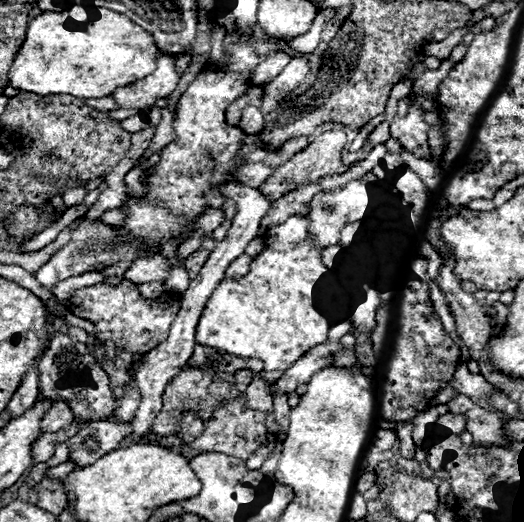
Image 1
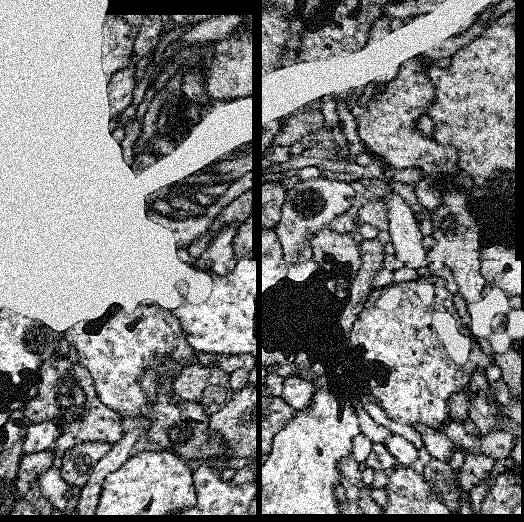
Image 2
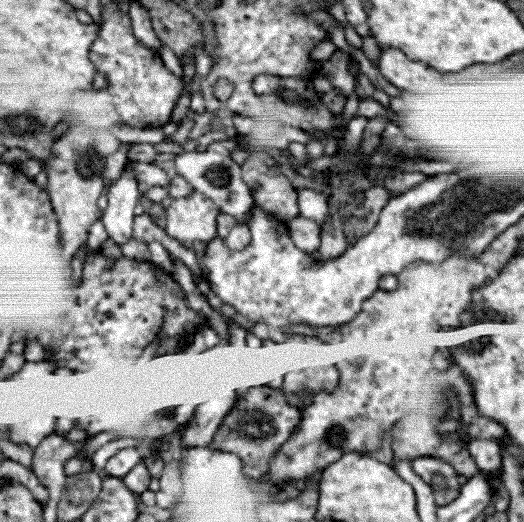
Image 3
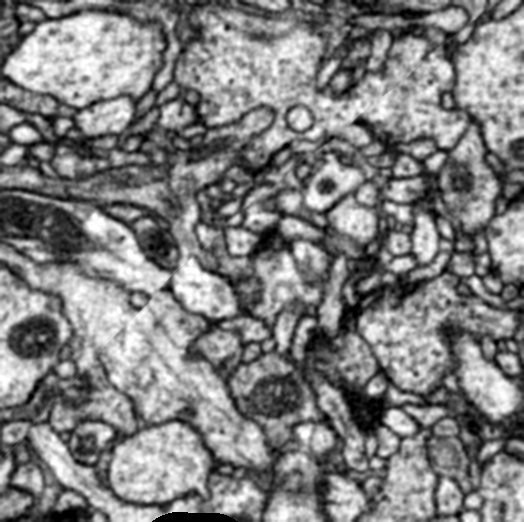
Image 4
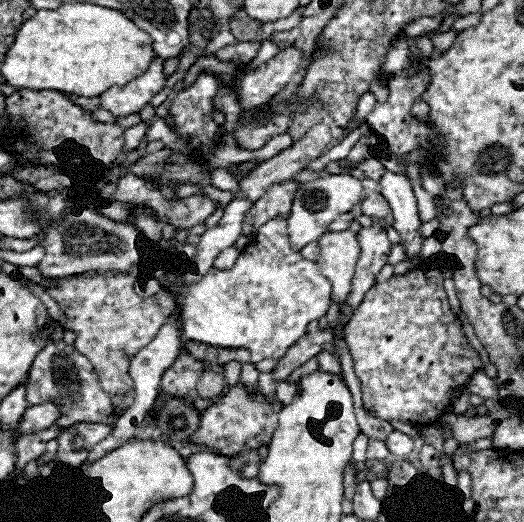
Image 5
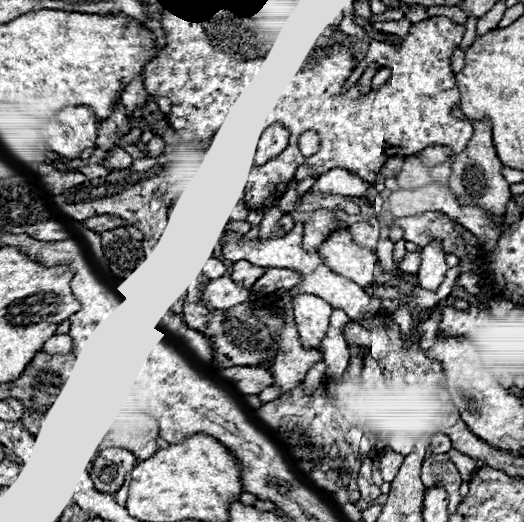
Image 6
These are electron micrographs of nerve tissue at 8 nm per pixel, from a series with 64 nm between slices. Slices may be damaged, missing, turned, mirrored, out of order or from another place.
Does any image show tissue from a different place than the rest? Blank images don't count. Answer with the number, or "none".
none

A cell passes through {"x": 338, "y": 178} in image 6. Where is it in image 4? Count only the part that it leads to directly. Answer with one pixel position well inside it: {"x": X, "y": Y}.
{"x": 358, "y": 136}

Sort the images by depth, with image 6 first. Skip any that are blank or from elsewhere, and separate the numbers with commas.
6, 4, 3, 2, 5, 1

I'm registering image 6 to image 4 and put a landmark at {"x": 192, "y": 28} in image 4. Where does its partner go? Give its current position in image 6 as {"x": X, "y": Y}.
{"x": 171, "y": 35}

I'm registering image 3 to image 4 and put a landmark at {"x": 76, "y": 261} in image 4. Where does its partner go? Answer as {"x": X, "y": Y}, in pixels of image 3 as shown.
{"x": 448, "y": 239}

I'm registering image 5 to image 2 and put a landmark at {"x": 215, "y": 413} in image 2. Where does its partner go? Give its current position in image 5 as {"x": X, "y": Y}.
{"x": 213, "y": 403}

